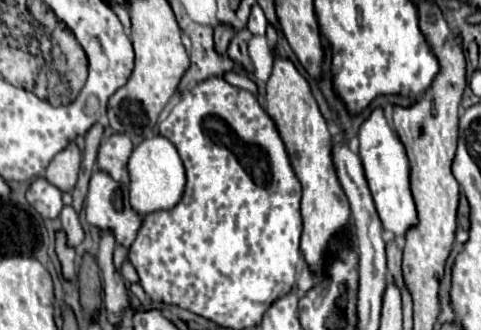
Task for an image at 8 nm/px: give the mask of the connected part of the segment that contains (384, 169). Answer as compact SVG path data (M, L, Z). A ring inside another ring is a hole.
M375 109L359 129L359 157L383 229L387 233L393 233L397 239L403 239L407 231L417 225L417 211L409 189L409 163L403 151L403 143L387 125L387 119L381 109Z

